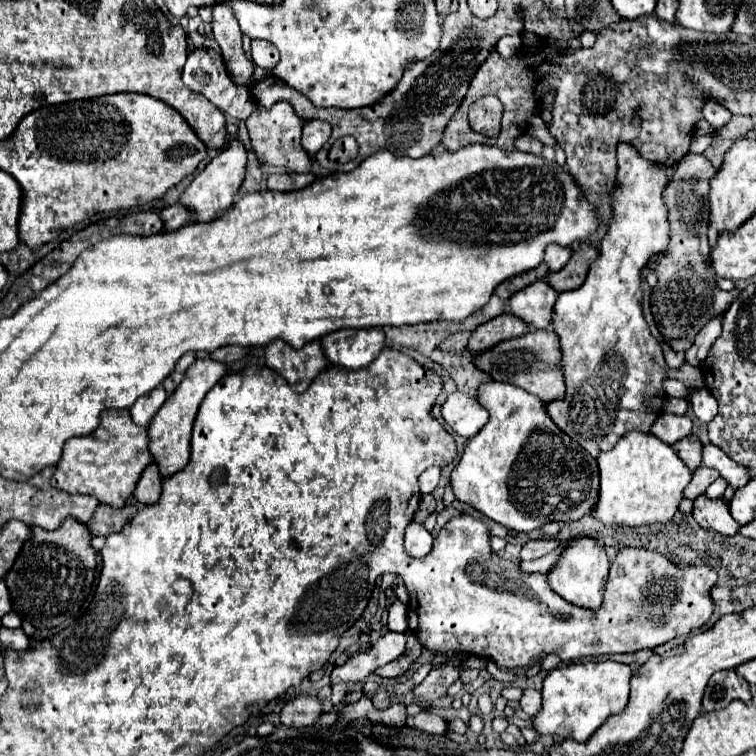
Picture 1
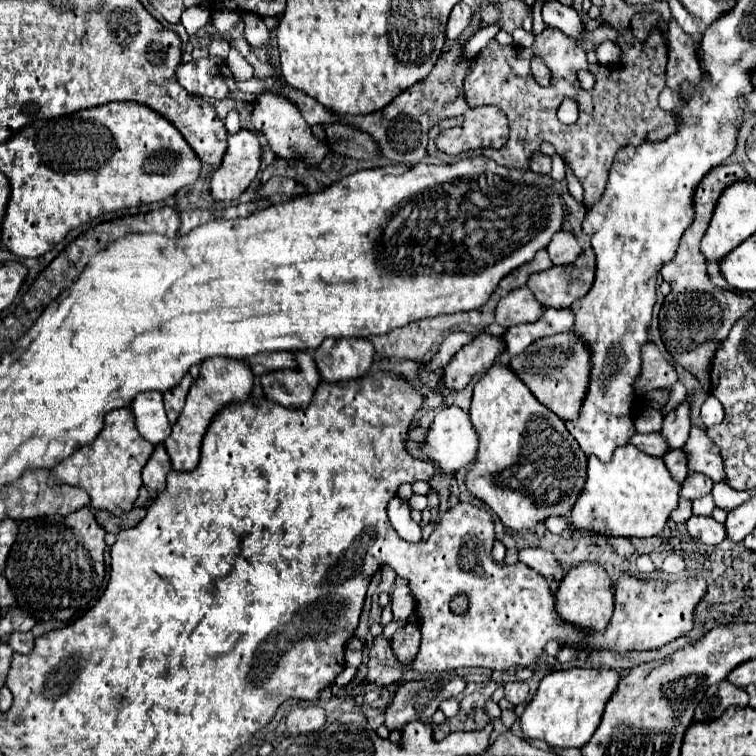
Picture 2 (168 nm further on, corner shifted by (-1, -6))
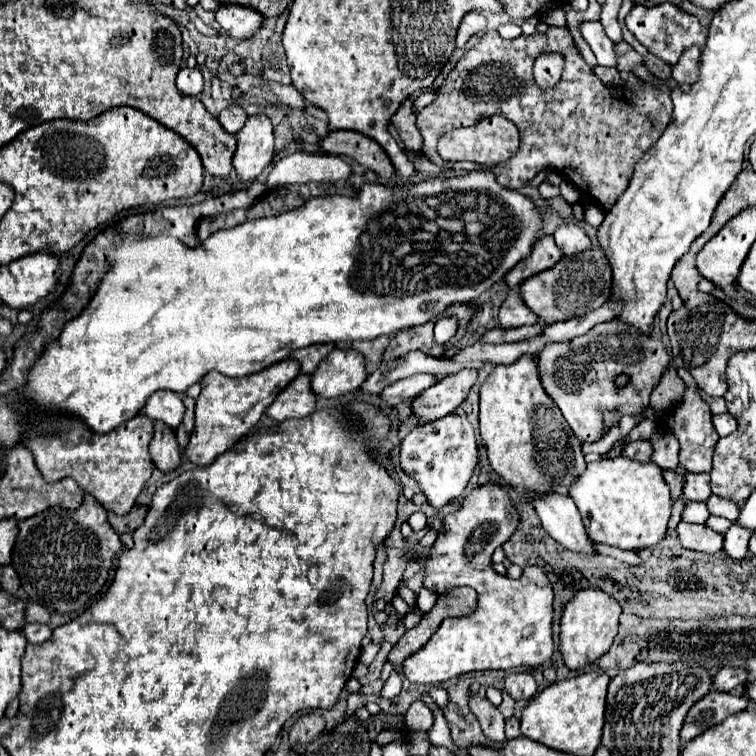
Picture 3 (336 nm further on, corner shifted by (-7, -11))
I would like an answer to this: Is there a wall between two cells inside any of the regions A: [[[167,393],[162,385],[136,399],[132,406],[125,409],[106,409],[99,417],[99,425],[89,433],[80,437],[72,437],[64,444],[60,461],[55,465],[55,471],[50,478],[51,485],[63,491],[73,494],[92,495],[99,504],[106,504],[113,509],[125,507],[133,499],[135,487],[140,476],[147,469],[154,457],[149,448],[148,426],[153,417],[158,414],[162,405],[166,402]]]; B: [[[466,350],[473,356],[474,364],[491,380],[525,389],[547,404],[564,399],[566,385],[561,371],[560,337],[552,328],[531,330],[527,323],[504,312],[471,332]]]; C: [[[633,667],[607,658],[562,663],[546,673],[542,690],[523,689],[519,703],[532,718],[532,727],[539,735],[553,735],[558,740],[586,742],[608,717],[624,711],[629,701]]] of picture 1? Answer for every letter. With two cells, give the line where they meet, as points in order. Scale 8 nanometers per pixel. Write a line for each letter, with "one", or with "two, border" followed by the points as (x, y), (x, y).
A: two, border (129, 408), (131, 418), (137, 424), (147, 428)
B: two, border (530, 329), (514, 338), (501, 340), (485, 351), (476, 353), (473, 356)
C: two, border (541, 691), (540, 707), (532, 718)

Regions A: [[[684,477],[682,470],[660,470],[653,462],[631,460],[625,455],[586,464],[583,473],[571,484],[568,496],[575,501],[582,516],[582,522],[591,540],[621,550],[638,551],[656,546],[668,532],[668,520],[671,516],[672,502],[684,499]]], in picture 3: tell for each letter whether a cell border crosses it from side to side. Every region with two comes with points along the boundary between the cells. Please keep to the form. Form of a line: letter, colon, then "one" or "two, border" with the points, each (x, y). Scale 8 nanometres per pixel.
A: two, border (664, 471), (662, 477), (669, 489), (669, 496), (672, 501)

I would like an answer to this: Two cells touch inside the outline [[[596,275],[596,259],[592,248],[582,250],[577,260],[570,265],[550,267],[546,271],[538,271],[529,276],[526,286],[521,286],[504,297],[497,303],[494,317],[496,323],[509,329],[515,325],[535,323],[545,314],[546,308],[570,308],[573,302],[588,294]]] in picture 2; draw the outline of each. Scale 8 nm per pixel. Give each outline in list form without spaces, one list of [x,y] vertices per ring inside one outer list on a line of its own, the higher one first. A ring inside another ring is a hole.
[[[592,248],[582,250],[570,265],[550,267],[529,276],[526,286],[545,308],[570,308],[573,302],[588,294],[596,275]]]
[[[521,286],[504,297],[497,303],[494,317],[496,323],[509,329],[515,325],[535,323],[545,314],[546,308],[541,305],[527,286]]]

